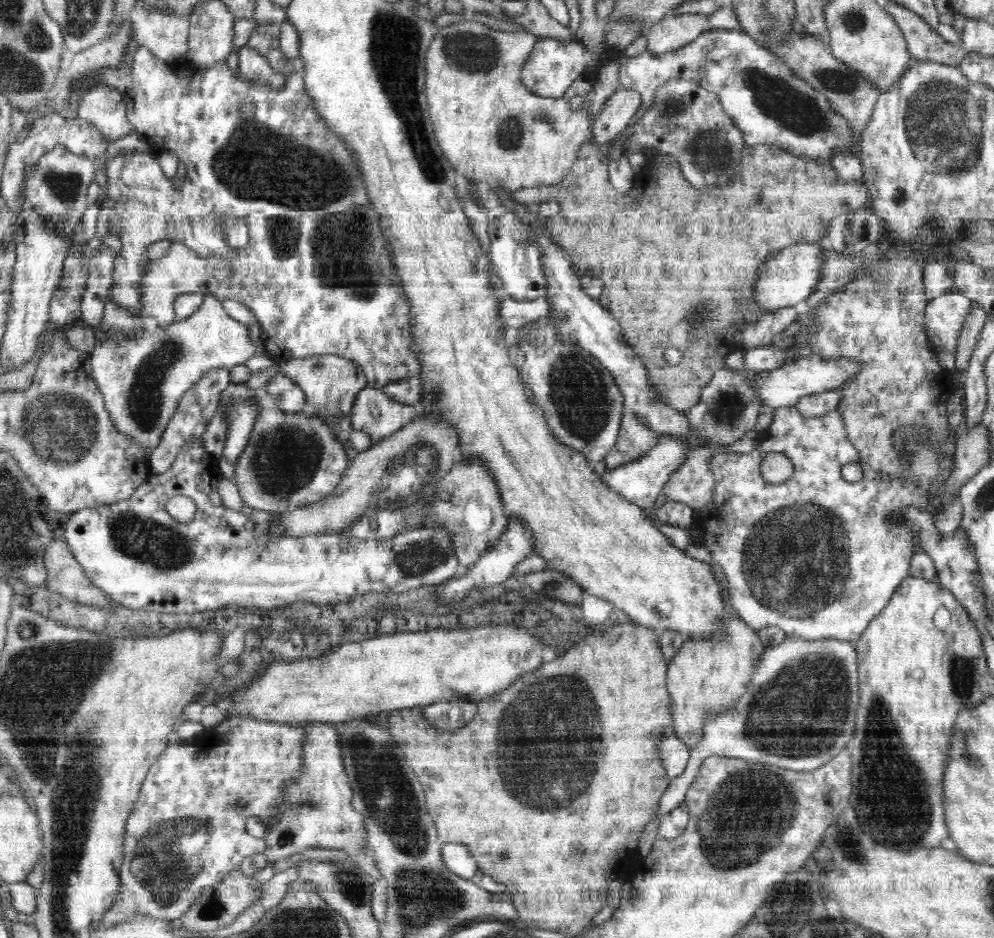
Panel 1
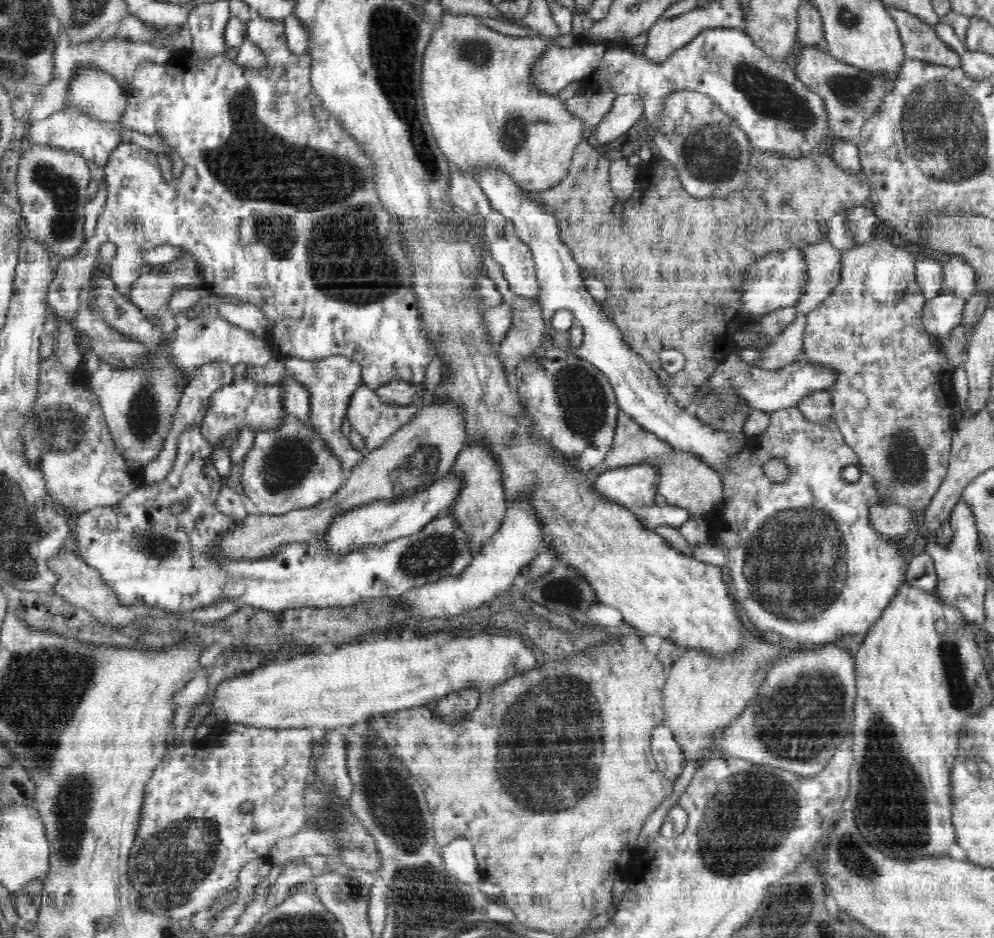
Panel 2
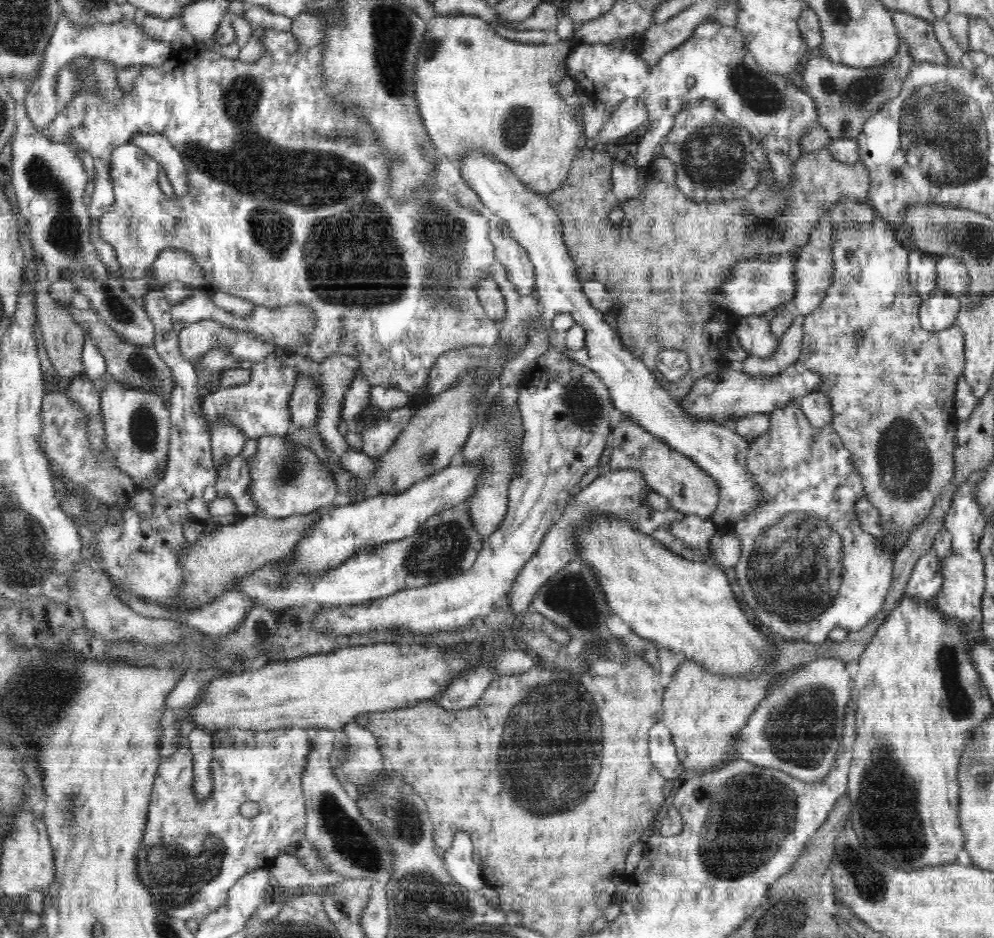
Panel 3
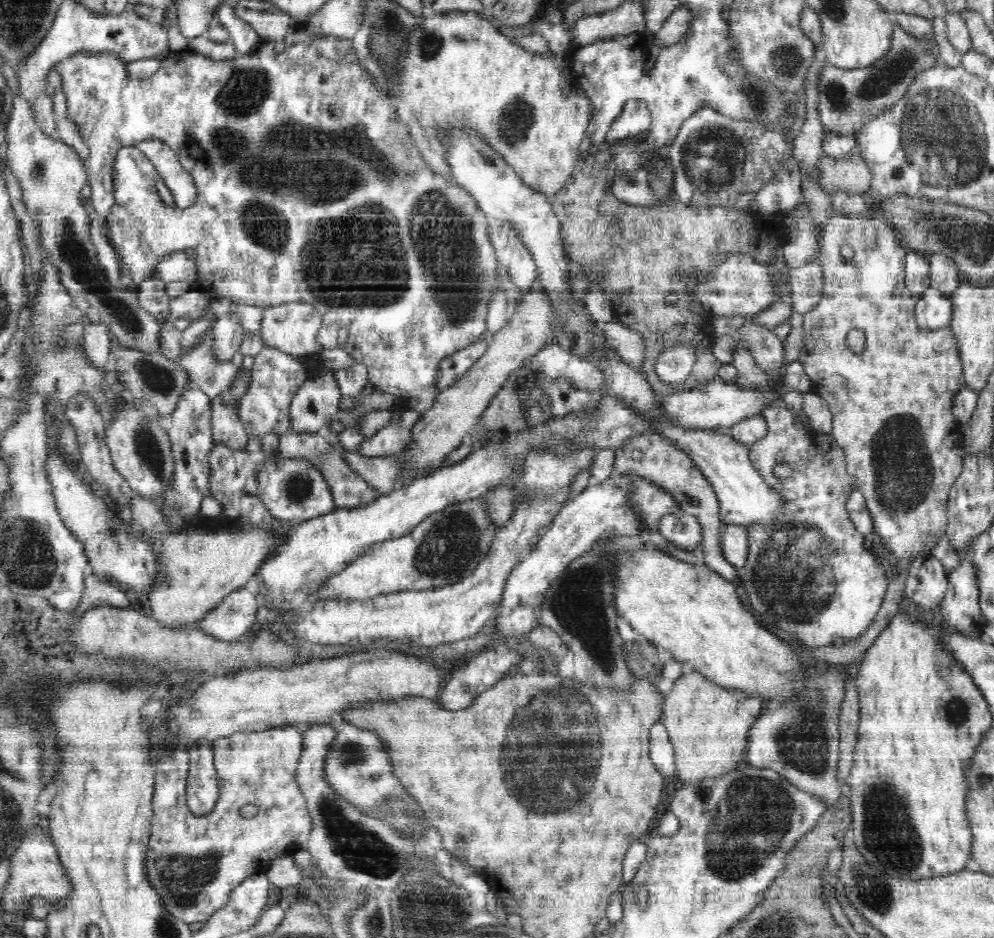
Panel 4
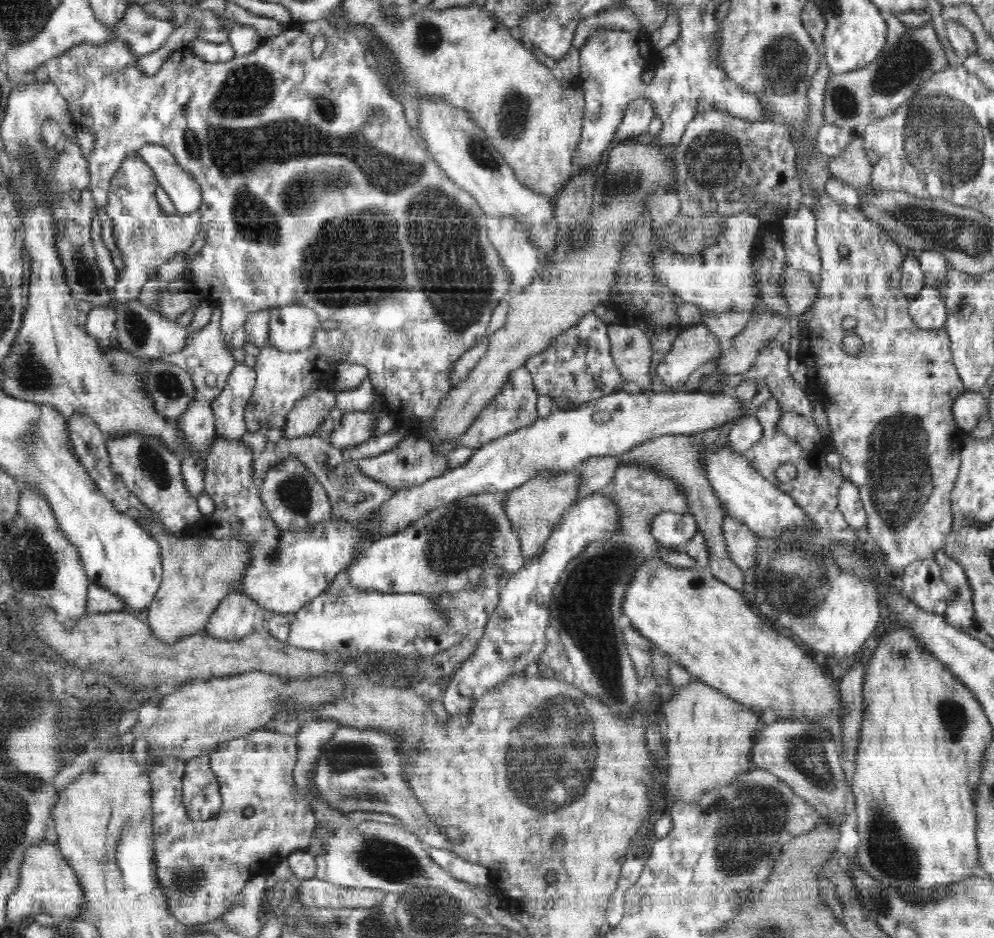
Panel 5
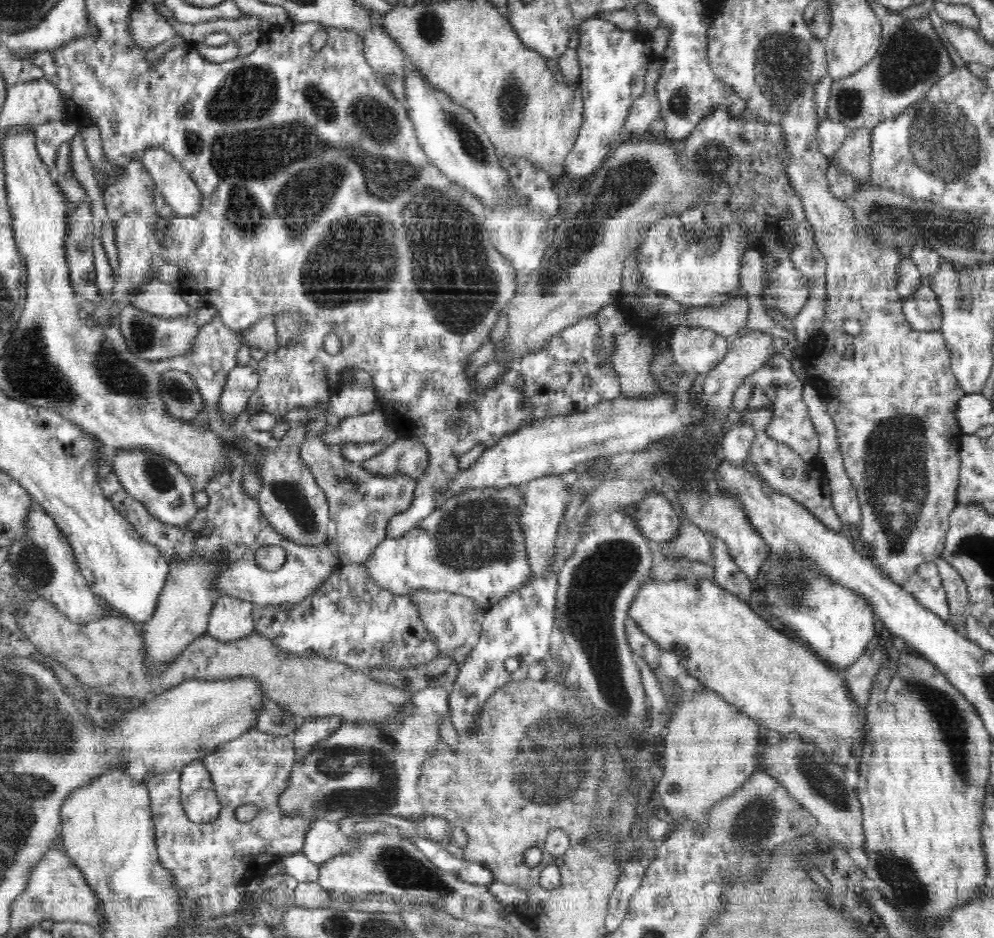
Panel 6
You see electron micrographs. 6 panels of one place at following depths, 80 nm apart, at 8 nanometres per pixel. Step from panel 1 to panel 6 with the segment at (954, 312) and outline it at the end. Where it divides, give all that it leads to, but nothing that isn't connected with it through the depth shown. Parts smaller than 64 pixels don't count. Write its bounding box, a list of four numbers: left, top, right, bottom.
[902,277,942,331]

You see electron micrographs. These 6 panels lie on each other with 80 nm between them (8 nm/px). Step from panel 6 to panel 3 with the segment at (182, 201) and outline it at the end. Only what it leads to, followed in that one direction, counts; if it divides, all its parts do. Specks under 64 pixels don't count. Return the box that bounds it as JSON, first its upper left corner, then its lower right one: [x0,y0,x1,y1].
[132,134,189,199]

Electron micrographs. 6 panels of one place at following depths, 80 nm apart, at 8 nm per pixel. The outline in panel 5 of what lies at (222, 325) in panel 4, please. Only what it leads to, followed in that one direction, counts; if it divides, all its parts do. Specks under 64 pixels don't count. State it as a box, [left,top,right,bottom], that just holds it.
[43,20,537,456]

